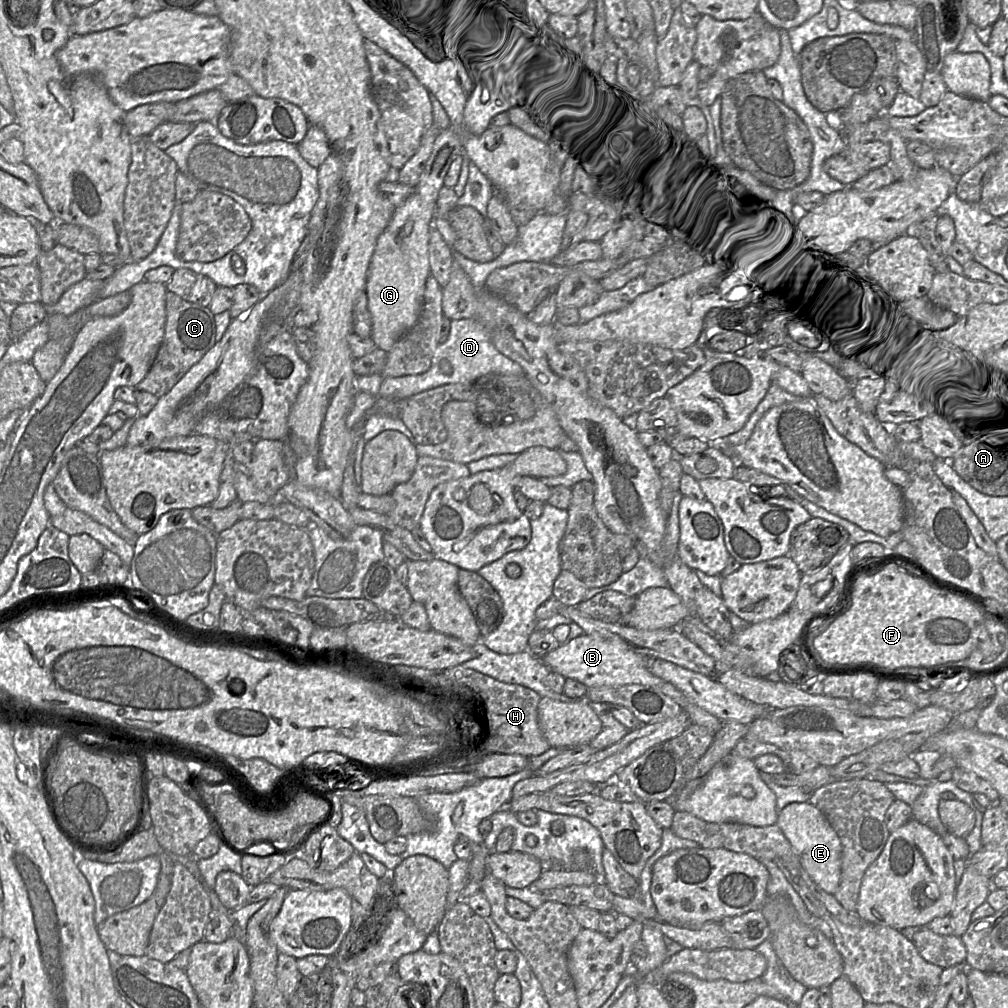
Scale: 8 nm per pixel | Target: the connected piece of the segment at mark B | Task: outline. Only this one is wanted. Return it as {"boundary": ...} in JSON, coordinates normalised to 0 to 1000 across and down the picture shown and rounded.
{"boundary":[[[578,629],[556,639],[554,643],[541,649],[536,654],[547,666],[557,669],[562,674],[572,675],[583,683],[629,678],[652,683],[674,698],[684,708],[688,718],[698,720],[703,726],[709,728],[716,720],[714,713],[685,696],[668,679],[648,670],[642,662],[642,650],[615,632]]]}

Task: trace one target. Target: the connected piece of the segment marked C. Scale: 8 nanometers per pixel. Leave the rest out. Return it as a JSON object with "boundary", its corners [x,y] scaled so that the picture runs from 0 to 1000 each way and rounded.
{"boundary":[[[166,289],[162,337],[149,367],[133,386],[147,388],[159,395],[168,389],[214,339],[213,315],[207,305],[187,300],[176,292]]]}

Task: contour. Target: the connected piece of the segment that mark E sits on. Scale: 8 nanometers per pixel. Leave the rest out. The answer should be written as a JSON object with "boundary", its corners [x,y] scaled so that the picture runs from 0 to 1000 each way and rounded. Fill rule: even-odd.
{"boundary":[[[803,796],[780,799],[771,811],[771,818],[791,846],[794,857],[805,872],[822,887],[828,887],[834,873],[833,832],[818,809]]]}

